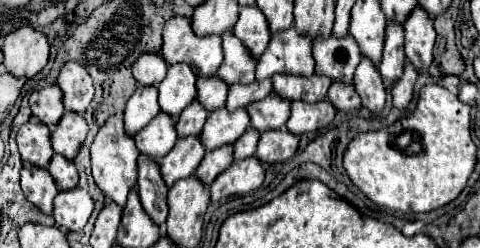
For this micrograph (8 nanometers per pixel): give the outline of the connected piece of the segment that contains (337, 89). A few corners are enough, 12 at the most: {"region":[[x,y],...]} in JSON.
{"region":[[331,83],[327,99],[337,111],[361,109],[353,85]]}

